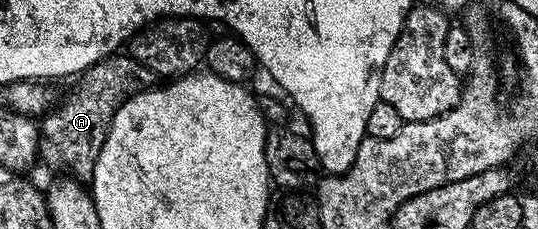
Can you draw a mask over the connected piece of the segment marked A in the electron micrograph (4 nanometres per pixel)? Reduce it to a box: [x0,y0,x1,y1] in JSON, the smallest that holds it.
[39,52,158,180]

